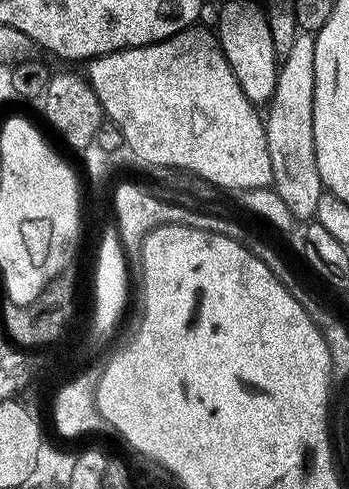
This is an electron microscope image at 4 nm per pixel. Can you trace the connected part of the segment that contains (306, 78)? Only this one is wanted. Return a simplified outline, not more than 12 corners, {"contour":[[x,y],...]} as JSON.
{"contour":[[297,33],[263,119],[271,189],[297,223],[325,191],[314,152],[314,44]]}

